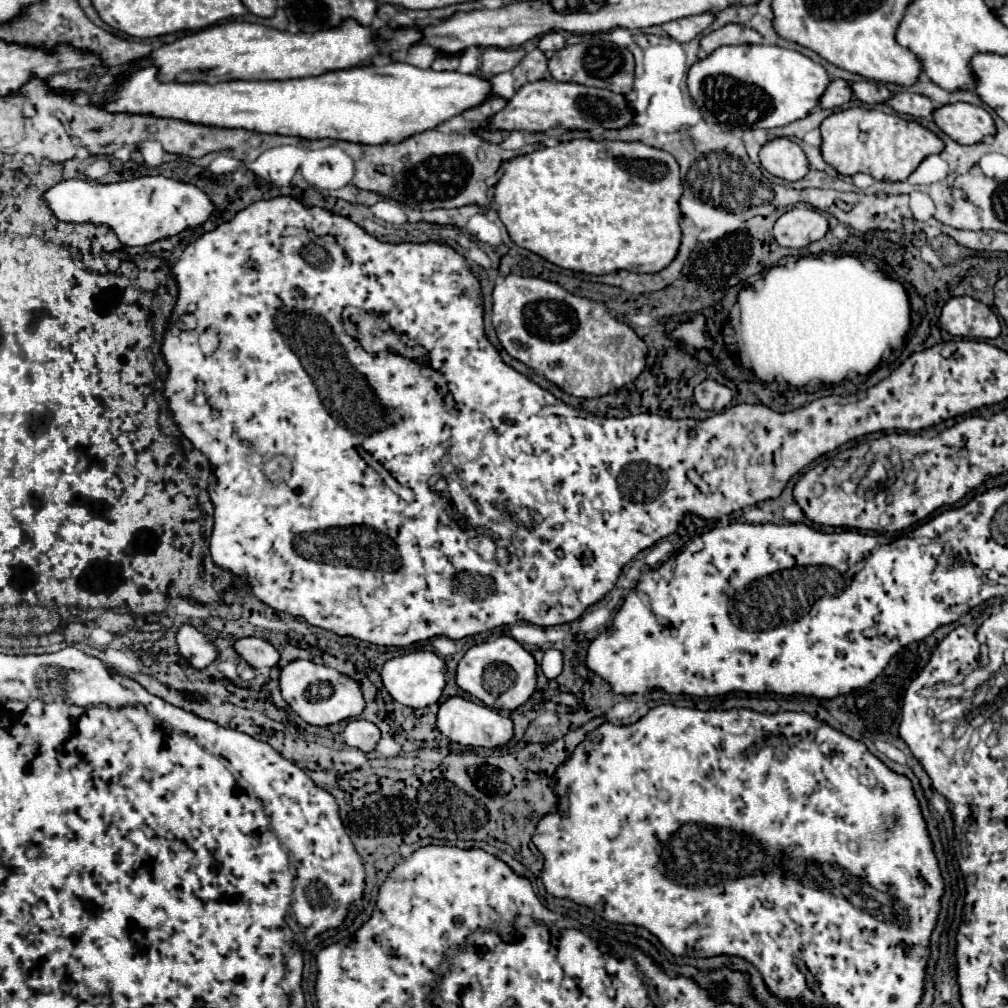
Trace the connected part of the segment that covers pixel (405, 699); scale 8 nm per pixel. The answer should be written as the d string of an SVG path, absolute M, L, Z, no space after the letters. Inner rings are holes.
M413 652L387 660L381 670L381 680L391 698L399 704L409 708L425 708L441 698L445 688L445 674L445 662L435 652Z

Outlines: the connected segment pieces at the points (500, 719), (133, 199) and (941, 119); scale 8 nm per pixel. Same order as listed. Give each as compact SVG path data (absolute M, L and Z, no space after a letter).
M453 696L447 698L441 706L439 706L439 714L437 714L437 728L441 730L443 736L447 736L449 740L463 744L463 746L483 746L483 748L497 748L497 746L505 746L511 742L513 738L513 722L507 716L501 716L497 710L475 704L471 700Z
M141 176L129 182L115 182L115 184L97 184L87 180L63 180L55 184L51 190L45 192L45 202L53 210L53 214L63 222L93 222L93 224L107 224L119 236L125 246L145 246L159 238L167 238L179 234L185 228L193 228L203 224L209 214L213 212L213 204L209 196L193 184L185 184L179 180L171 180L165 176Z
M957 102L935 110L937 126L959 144L977 144L995 134L995 122L991 114L979 106Z

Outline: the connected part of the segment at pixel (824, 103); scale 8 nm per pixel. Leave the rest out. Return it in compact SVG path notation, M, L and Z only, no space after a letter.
M833 80L829 88L825 90L825 94L821 96L819 106L821 108L841 108L843 104L851 102L851 98L853 98L851 84L845 80Z

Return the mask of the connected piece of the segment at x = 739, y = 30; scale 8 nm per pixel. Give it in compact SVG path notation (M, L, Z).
M727 24L725 28L721 30L715 30L711 32L709 36L703 36L701 38L701 48L711 54L715 52L715 48L721 48L721 46L737 46L737 44L761 44L763 38L759 32L755 32L753 28L749 26L743 26L743 24Z

